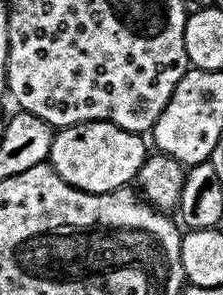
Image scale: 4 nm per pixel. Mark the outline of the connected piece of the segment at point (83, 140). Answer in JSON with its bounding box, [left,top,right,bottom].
[48,122,148,194]

